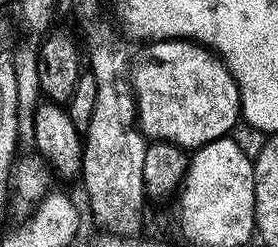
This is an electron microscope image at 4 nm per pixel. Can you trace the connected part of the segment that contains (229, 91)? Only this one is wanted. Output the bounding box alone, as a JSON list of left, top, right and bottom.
[132,40,242,150]

